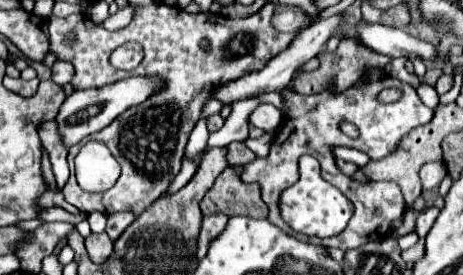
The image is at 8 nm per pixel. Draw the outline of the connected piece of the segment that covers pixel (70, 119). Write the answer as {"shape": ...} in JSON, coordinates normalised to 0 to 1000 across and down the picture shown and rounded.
{"shape":[[[279,276],[266,284],[261,298],[222,313],[222,320],[197,320],[197,327],[162,327],[140,378],[132,385],[127,415],[123,415],[123,444],[127,444],[127,480],[140,495],[140,524],[158,531],[171,509],[179,509],[184,495],[235,458],[257,415],[266,415],[270,400],[279,400],[283,385],[296,385],[305,371],[313,371],[322,349],[343,342],[348,327],[356,327],[356,291],[343,276]]]}

